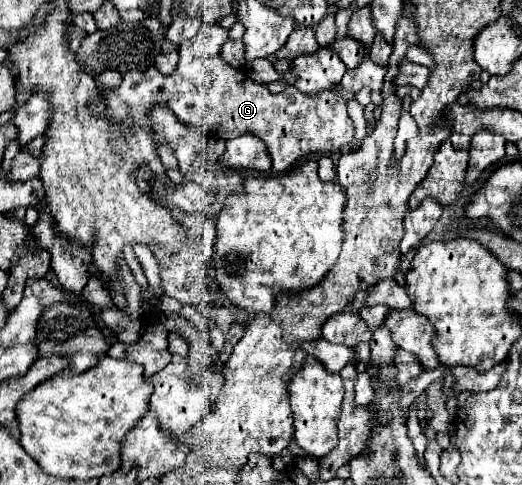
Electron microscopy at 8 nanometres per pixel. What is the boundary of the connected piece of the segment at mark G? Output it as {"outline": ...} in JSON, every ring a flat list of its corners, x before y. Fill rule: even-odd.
{"outline":[[203,25,193,39,181,43,179,67,171,75,161,75,155,67,149,67,147,71,127,71,123,83,117,89,105,91,105,99,93,103,93,109,97,113,105,111,127,129,149,127,147,113,155,103,161,103,169,107,181,123,197,125,203,131,211,129,225,141,253,133,269,145,272,169,277,173,287,171,295,161,307,157,307,153,331,155,353,141,355,127,347,115,347,101,337,95,339,87,323,89,317,95,303,95,297,87,287,87,283,93,273,95,265,85,249,79,245,69,235,69,221,59,219,53,223,41,227,41,227,29,219,25],[297,135,309,137,301,139]]}

